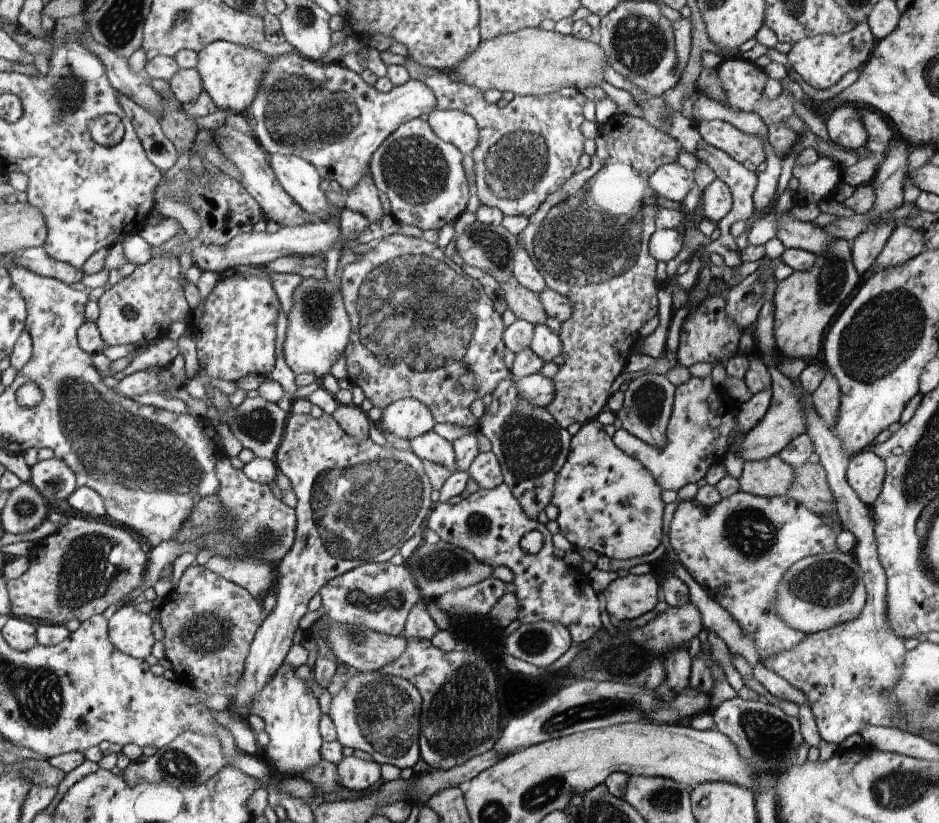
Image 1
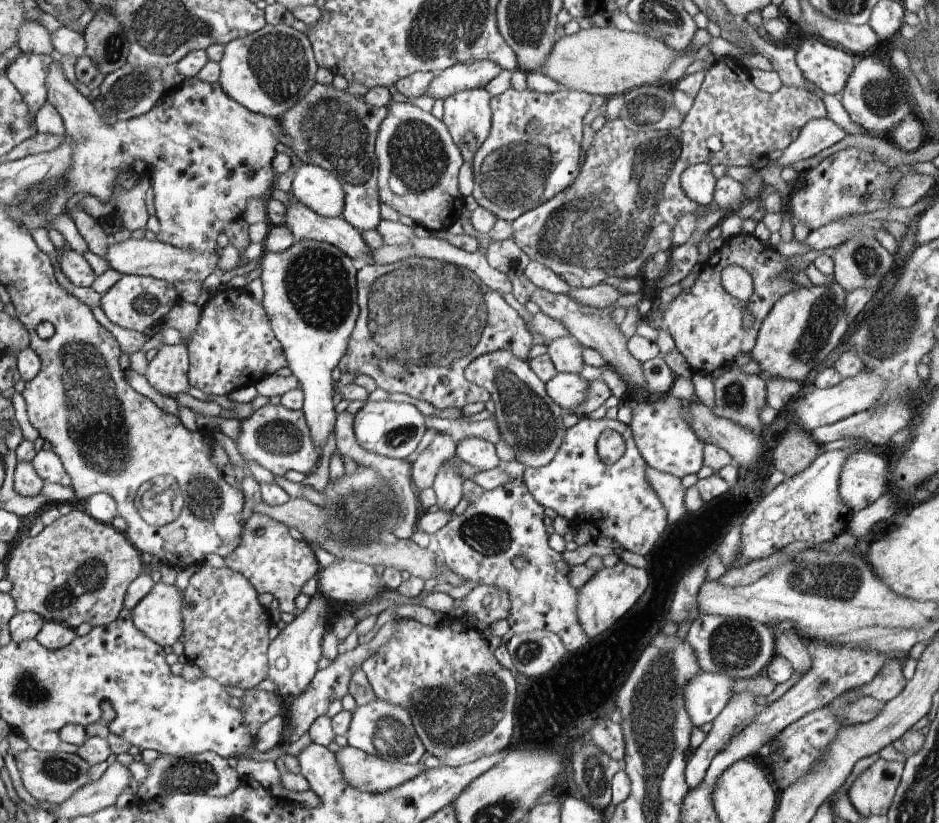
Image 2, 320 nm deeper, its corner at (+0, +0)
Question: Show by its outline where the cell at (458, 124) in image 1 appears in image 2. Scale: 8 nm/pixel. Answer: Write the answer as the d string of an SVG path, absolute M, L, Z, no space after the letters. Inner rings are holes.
M485 87L461 90L444 99L444 124L463 152L465 162L472 161L491 131L491 98Z

